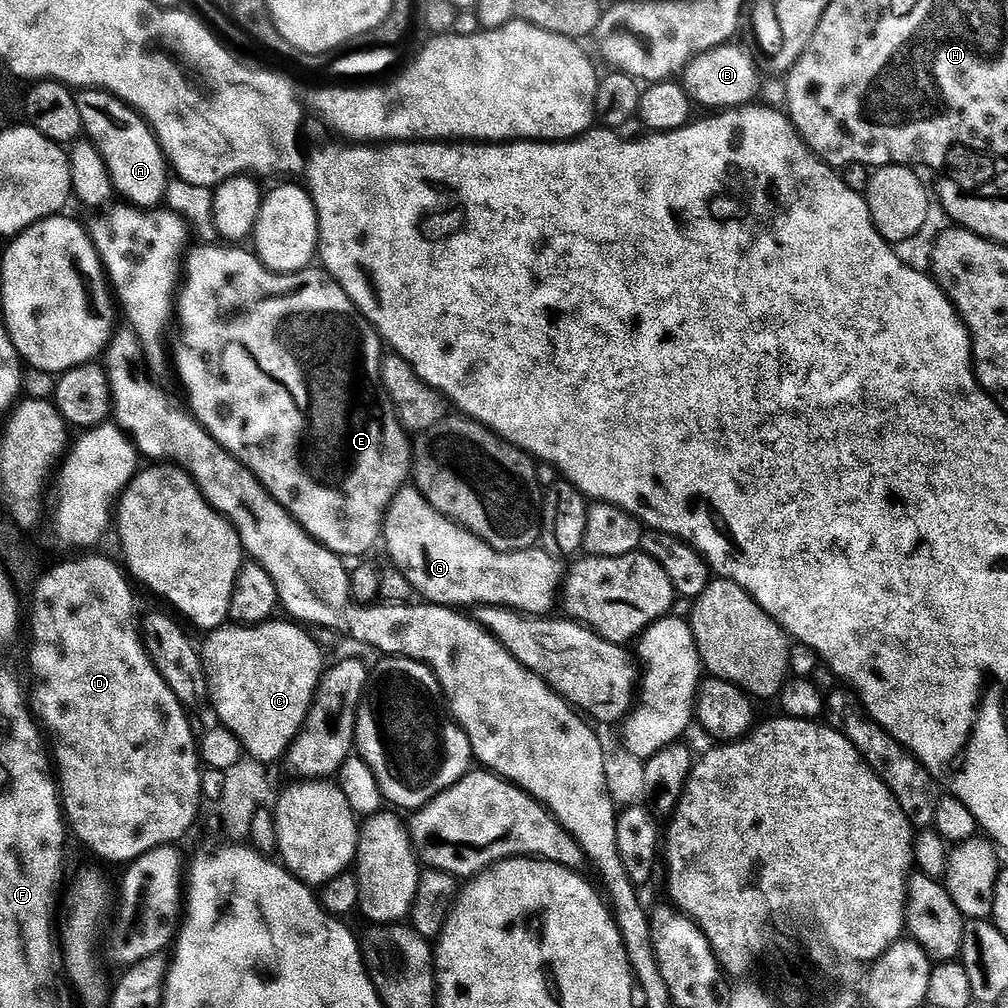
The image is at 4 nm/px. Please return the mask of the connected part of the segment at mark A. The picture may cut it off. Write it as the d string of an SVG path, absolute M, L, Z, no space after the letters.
M110 94L99 97L99 110L81 107L83 131L89 143L101 154L119 197L142 209L157 209L166 199L170 181L170 165L161 150L160 141L140 113L133 111Z

